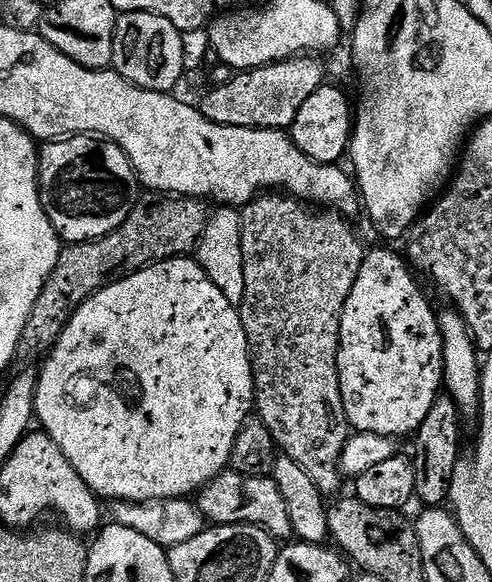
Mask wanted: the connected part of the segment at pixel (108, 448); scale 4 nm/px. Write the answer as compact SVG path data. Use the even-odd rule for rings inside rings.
M191 256L172 257L169 261L158 261L123 277L112 285L105 285L90 299L86 299L76 309L74 316L66 322L56 344L47 354L45 363L38 369L36 378L36 415L39 428L58 443L62 455L82 475L82 479L101 499L113 501L169 501L172 497L188 497L210 485L212 480L229 468L234 439L244 426L244 420L254 409L256 392L252 360L248 354L246 331L242 327L240 310L214 287L210 275Z

